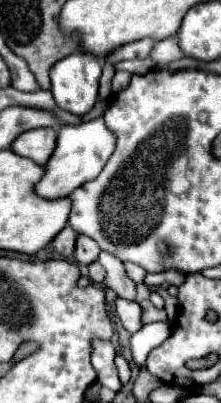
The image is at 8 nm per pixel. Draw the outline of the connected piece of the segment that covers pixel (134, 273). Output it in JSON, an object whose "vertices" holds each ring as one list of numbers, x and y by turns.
{"vertices":[[125,263,125,271,127,271,129,279,135,281,135,283,143,283,143,277,145,277,145,273,147,273,143,267,139,267,139,265,135,265,135,263]]}

